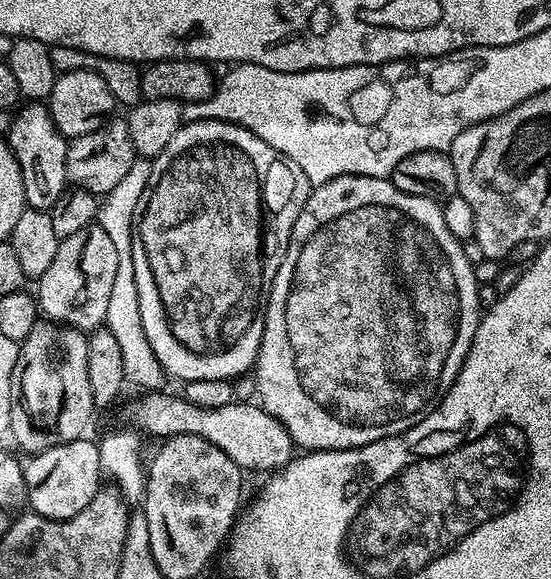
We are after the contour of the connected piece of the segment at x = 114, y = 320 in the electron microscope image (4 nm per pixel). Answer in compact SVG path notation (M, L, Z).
M137 163L131 172L125 175L125 179L121 183L117 183L117 187L113 191L102 194L97 224L103 228L105 235L109 235L109 239L113 239L113 247L117 247L117 276L113 278L113 292L109 294L109 311L105 328L113 331L117 343L121 346L128 382L132 386L140 385L140 390L155 391L162 386L159 384L165 380L165 374L163 365L157 363L155 349L149 347L147 325L141 323L139 279L133 275L133 263L131 262L131 240L137 235L135 232L137 203L141 199L141 191L145 191L148 172L146 164Z

